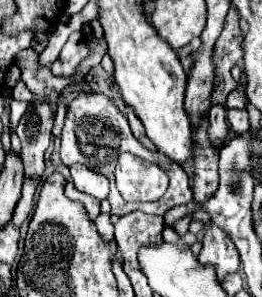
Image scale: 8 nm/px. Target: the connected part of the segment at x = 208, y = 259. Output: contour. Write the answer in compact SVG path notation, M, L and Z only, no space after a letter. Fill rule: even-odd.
M209 225L203 235L203 249L199 253L201 265L213 265L217 279L223 281L227 275L239 269L239 253L233 241L215 225Z

